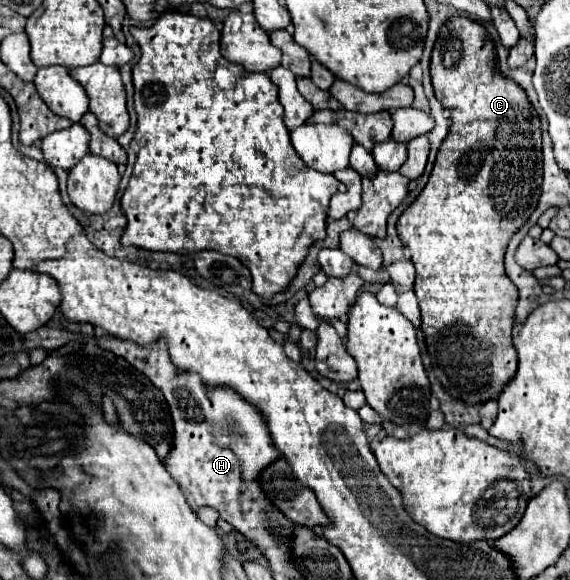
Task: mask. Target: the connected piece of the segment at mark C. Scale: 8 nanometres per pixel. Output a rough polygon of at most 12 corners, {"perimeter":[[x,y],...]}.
{"perimeter":[[487,29],[431,53],[451,129],[397,233],[433,371],[473,405],[517,371],[503,255],[541,121]]}

